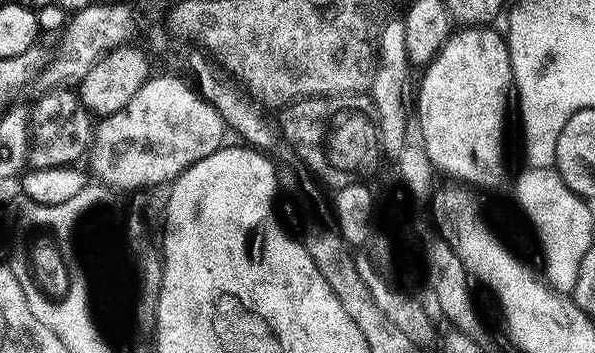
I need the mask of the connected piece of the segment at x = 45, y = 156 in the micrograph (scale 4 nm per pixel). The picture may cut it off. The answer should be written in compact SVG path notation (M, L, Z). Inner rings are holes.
M58 89L43 94L45 97L34 113L34 148L30 153L30 165L33 170L75 166L89 156L94 136L94 117L85 109L83 102L72 89Z

